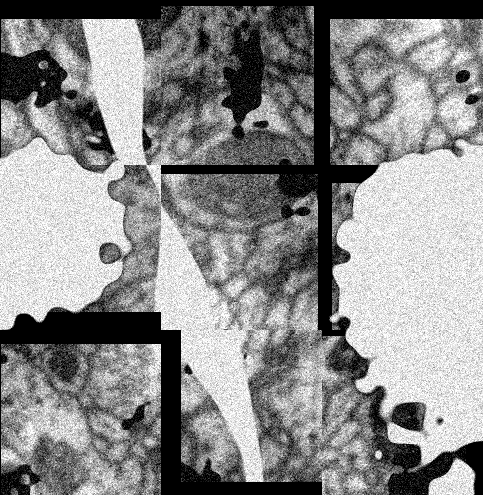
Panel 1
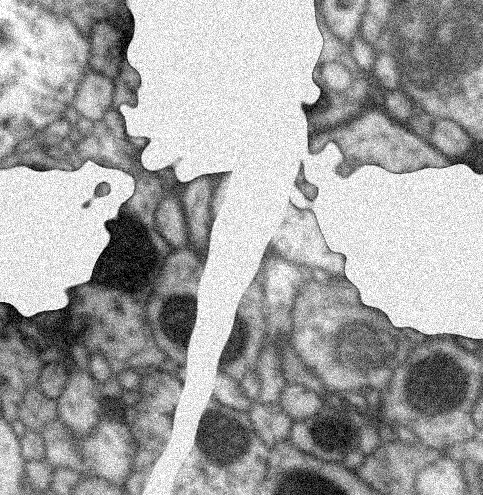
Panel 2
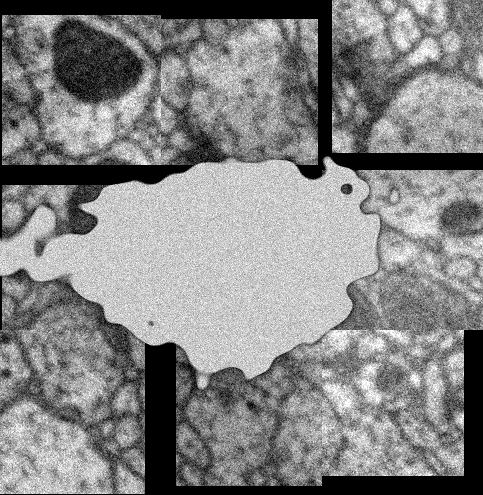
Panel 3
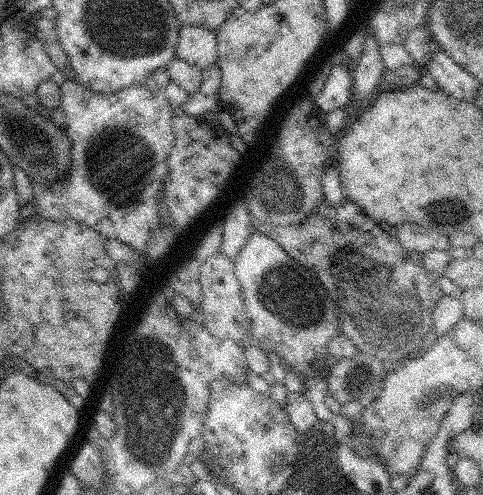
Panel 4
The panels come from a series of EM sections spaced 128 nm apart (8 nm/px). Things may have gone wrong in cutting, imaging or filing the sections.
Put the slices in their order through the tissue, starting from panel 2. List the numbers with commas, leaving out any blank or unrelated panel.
2, 3, 4, 1

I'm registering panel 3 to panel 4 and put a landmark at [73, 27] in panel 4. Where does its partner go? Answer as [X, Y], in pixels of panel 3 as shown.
[52, 80]

